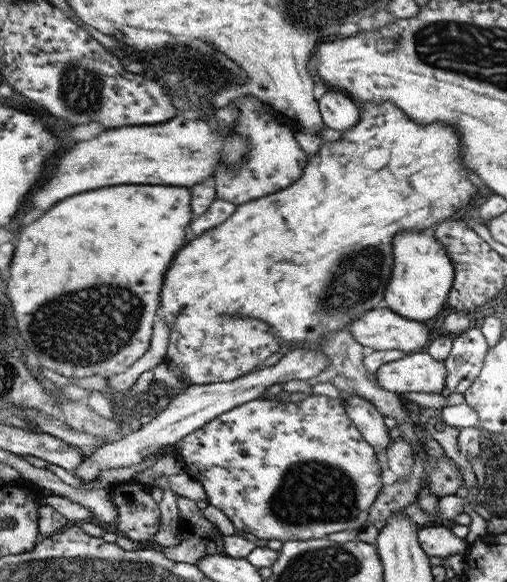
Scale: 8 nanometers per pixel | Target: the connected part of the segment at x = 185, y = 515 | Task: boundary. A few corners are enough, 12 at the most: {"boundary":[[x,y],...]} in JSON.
{"boundary":[[177,499],[180,542],[168,559],[223,552],[224,535],[194,500]]}

